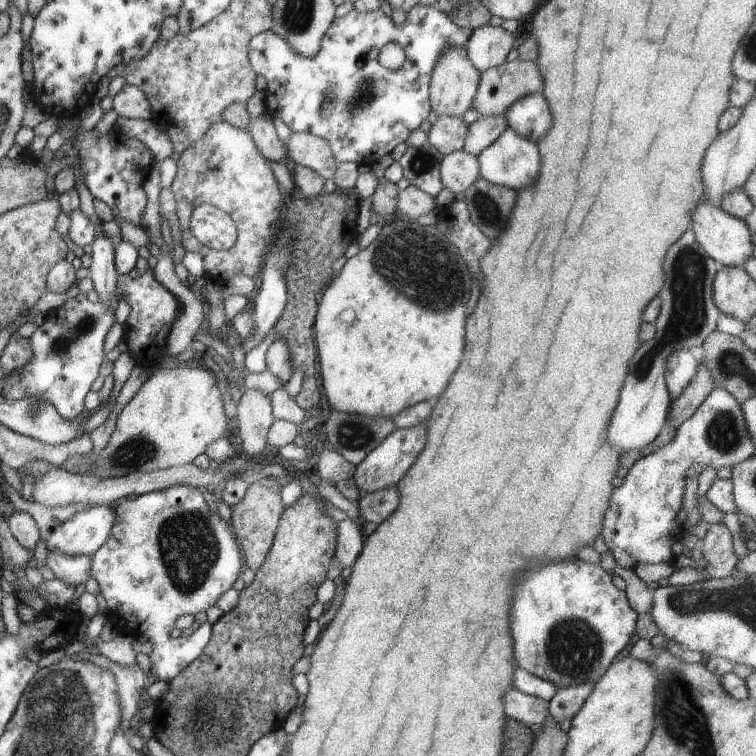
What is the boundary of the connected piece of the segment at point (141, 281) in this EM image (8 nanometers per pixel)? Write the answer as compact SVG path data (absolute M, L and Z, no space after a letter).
M149 269L137 278L129 278L127 274L118 274L115 294L127 298L127 304L129 304L129 314L123 323L124 328L128 328L126 337L129 354L141 368L151 369L157 358L166 354L163 346L165 346L167 332L176 317L182 312L183 305L177 302L178 298L170 290L155 280L153 270Z

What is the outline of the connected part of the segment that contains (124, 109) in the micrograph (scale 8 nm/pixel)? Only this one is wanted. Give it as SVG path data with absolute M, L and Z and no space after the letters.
M125 83L113 95L112 109L119 117L126 119L150 119L149 101L137 86Z

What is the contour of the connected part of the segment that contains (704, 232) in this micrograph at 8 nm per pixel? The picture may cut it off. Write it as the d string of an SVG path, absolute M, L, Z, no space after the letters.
M709 200L697 203L689 218L691 218L690 230L693 231L696 243L704 254L717 264L739 268L747 258L752 257L754 247L751 244L751 234L747 230L744 220L729 216L727 212L721 210L721 207L717 208L717 206L709 204Z

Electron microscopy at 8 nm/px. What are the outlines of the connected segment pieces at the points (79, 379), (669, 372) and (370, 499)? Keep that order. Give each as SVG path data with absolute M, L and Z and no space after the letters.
M93 289L79 292L61 306L49 309L41 324L28 337L33 356L19 374L13 372L3 380L1 395L7 399L35 396L39 400L47 400L61 418L73 420L85 410L83 398L89 392L91 382L98 376L97 370L104 356L103 340L113 323L114 314L105 308L105 304L101 304Z
M677 350L671 352L669 358L665 360L664 380L670 401L679 398L683 388L695 376L699 363L697 357L695 351Z
M385 486L381 490L370 492L360 498L357 512L363 521L370 520L373 524L383 522L399 504L397 486Z

